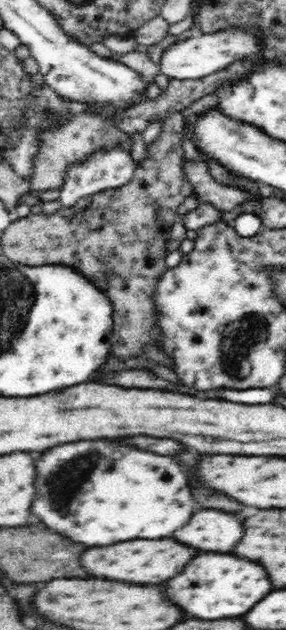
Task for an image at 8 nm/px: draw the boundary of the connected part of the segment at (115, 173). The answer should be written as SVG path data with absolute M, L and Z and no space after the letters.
M112 146L104 153L92 154L84 162L78 162L76 165L68 167L68 170L65 171L64 182L54 196L59 198L62 206L70 207L86 196L100 193L108 188L122 187L131 182L137 166L136 161L132 159L131 152L127 151L126 147Z

